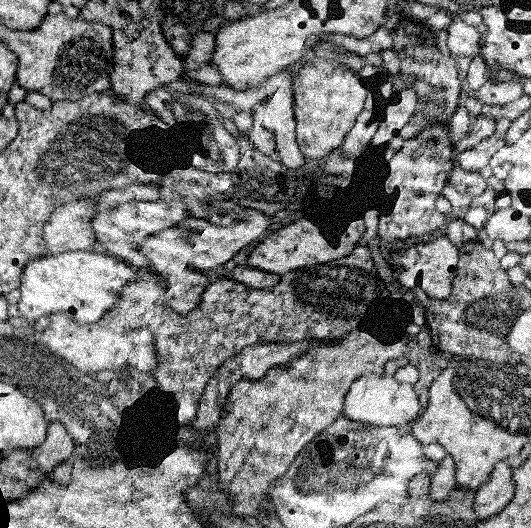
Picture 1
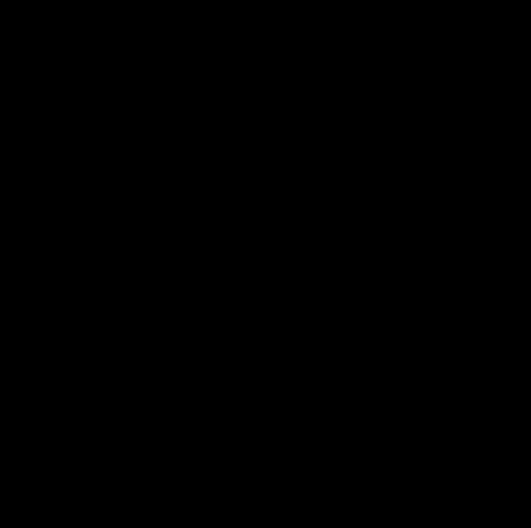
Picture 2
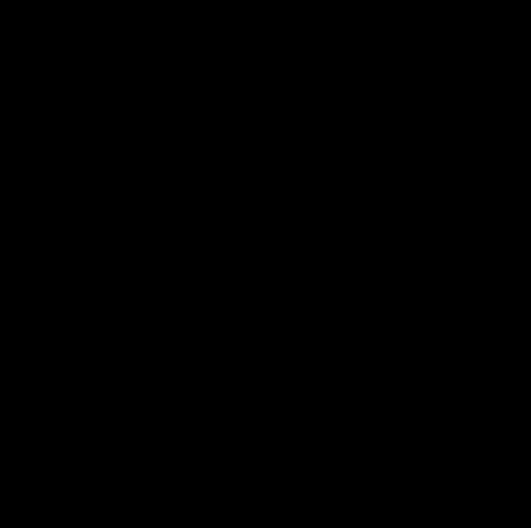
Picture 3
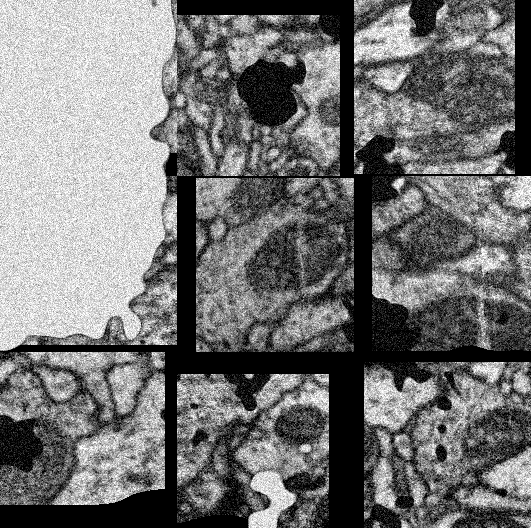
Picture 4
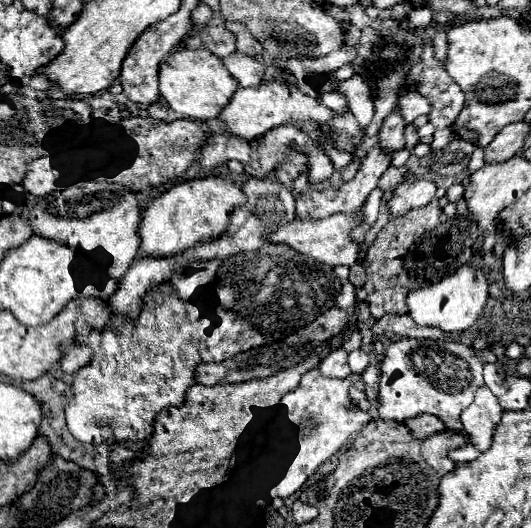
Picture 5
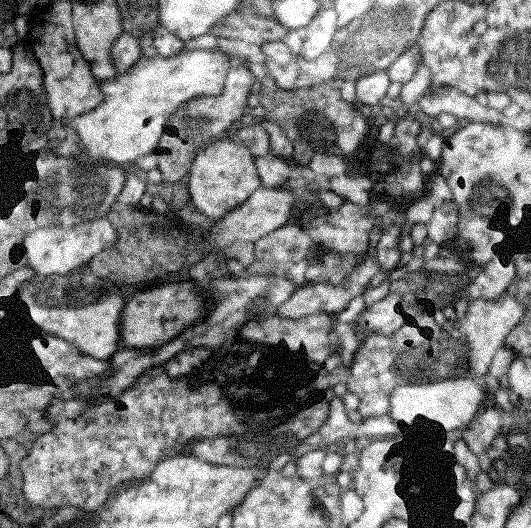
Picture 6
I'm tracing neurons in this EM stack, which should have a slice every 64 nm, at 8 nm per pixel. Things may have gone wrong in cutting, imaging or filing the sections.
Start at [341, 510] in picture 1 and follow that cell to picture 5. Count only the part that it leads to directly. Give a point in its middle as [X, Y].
[315, 420]

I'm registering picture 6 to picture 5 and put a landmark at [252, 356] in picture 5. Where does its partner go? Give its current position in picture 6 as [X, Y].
[231, 438]

